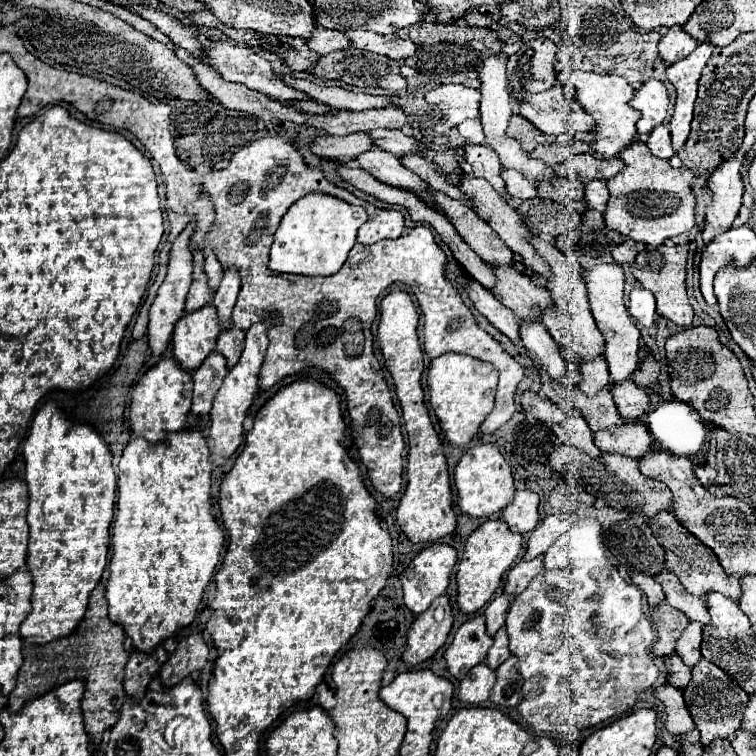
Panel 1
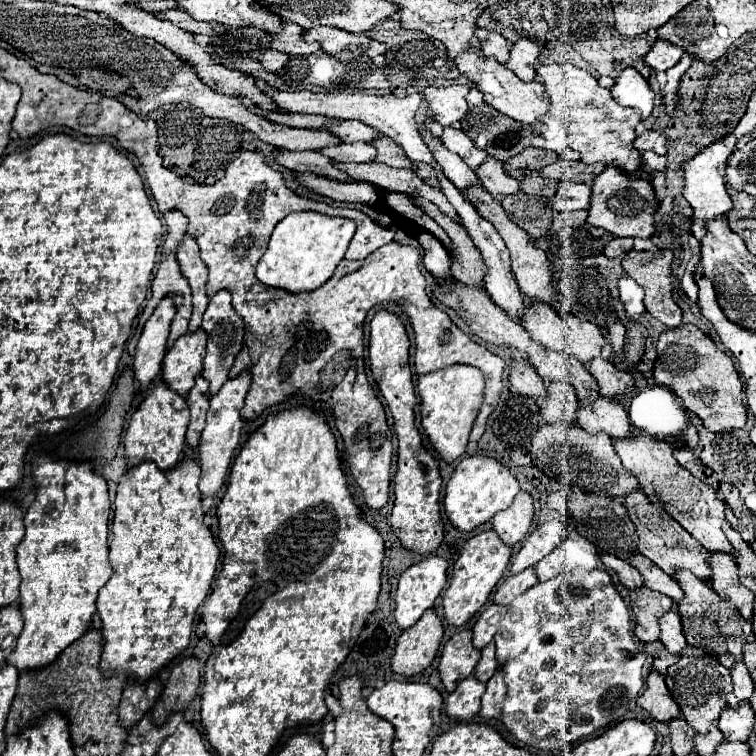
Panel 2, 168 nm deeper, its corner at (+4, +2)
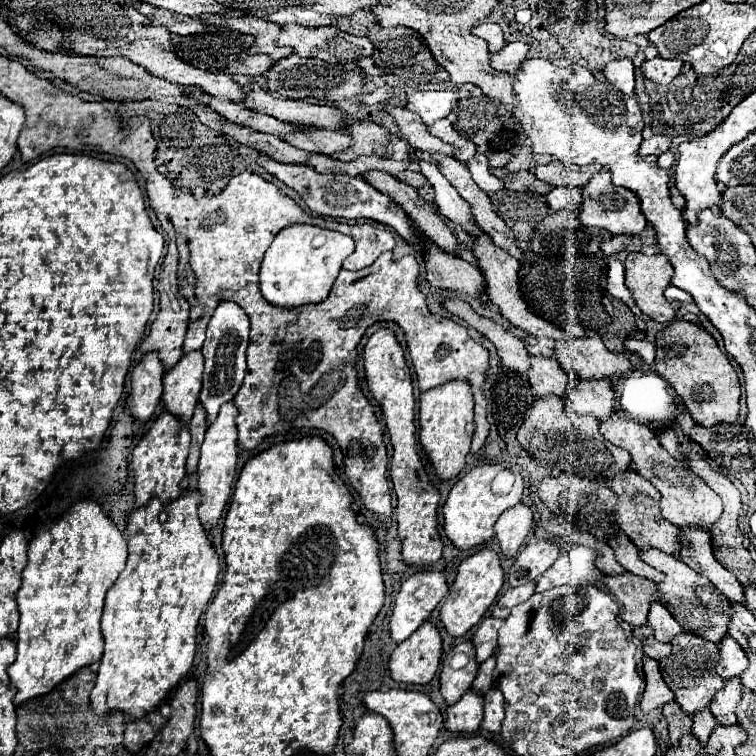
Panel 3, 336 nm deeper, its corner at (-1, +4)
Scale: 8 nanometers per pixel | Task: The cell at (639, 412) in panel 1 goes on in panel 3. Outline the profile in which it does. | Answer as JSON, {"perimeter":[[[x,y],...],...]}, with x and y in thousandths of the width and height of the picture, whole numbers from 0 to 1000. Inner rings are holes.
{"perimeter":[[[792,443],[737,451],[734,467],[750,493],[761,491],[771,501],[813,501],[837,488],[829,472],[803,464]]]}

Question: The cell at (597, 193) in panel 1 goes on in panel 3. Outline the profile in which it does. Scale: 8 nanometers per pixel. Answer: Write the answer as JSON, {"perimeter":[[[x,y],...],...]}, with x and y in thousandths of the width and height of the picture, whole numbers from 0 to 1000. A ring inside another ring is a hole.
{"perimeter":[[[731,247],[731,253],[724,258],[726,276],[761,276],[769,271],[771,250],[769,247]]]}

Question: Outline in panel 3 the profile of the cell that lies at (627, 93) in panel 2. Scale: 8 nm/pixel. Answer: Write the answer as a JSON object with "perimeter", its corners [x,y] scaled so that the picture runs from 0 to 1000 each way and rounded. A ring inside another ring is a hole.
{"perimeter":[[[832,78],[808,81],[808,83],[800,86],[798,97],[813,118],[824,120],[829,128],[840,128],[840,89],[837,89],[837,81],[832,81]]]}

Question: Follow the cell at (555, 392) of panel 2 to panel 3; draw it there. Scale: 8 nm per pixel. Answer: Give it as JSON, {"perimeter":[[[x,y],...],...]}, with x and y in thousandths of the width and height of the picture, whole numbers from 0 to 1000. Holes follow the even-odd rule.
{"perimeter":[[[702,472],[700,507],[710,525],[737,522],[747,528],[750,520],[758,515],[750,491],[739,483],[737,475],[729,472]]]}

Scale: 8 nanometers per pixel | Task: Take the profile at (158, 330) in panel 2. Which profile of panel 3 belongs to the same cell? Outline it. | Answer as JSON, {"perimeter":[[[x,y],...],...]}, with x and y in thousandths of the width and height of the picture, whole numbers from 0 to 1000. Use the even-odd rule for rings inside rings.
{"perimeter":[[[197,464],[189,470],[187,480],[173,493],[173,528],[171,541],[187,560],[197,557],[216,520],[216,480],[210,470]]]}

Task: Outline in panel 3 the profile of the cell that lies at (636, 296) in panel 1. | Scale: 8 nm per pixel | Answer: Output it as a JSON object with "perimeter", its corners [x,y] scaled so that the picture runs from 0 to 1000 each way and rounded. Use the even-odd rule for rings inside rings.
{"perimeter":[[[808,343],[808,345],[806,345],[803,385],[806,385],[813,396],[824,398],[827,403],[837,403],[837,398],[840,398],[840,396],[835,393],[835,385],[832,385],[829,377],[827,377],[827,353],[824,353],[824,348],[816,345],[816,343]]]}

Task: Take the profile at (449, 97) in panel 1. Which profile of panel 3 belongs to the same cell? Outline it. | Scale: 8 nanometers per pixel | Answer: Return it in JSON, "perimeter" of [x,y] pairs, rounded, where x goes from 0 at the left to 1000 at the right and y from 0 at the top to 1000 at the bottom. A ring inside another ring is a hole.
{"perimeter":[[[552,120],[541,128],[538,144],[552,149],[562,165],[589,157],[604,139],[604,120]]]}

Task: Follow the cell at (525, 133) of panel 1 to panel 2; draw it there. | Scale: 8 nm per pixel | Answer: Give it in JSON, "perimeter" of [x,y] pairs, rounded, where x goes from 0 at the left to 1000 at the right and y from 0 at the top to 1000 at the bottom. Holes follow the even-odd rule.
{"perimeter":[[[648,139],[622,142],[608,163],[611,173],[627,187],[627,192],[661,213],[672,213],[701,194],[706,181],[704,168],[664,152]]]}

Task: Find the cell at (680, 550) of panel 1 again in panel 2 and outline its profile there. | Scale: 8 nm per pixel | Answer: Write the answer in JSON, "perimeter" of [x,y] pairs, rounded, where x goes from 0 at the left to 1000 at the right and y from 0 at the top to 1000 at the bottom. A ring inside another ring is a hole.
{"perimeter":[[[841,647],[833,649],[825,660],[825,671],[831,684],[836,687],[836,692],[841,694],[841,705],[844,705],[844,729],[857,737],[862,745],[868,745],[878,758],[884,758],[886,763],[897,755],[897,753],[907,753],[915,755],[921,763],[926,766],[939,766],[939,747],[934,745],[937,739],[937,729],[913,708],[905,702],[905,697],[899,697],[886,681],[881,681],[881,676],[870,668],[862,668],[860,660],[854,660],[854,655]]]}

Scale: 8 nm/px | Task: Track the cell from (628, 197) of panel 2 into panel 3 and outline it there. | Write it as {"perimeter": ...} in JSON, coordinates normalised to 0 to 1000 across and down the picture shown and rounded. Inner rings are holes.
{"perimeter":[[[798,224],[795,229],[784,231],[782,239],[771,247],[771,269],[769,269],[769,284],[766,284],[771,298],[782,298],[782,300],[795,300],[803,303],[811,311],[845,311],[848,306],[856,303],[856,290],[851,287],[845,263],[840,261],[840,255],[808,245],[808,229],[803,224]]]}

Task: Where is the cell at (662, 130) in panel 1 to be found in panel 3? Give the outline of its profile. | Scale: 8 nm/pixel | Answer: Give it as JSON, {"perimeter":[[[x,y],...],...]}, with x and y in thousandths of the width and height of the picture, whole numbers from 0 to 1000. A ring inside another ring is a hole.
{"perimeter":[[[864,179],[858,184],[851,184],[845,194],[845,205],[874,205],[885,197],[885,184],[880,179]]]}

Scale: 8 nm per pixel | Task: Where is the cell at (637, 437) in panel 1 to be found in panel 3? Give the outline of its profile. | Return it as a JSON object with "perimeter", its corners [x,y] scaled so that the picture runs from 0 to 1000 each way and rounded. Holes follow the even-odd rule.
{"perimeter":[[[755,493],[758,515],[747,528],[747,538],[763,549],[782,549],[795,557],[811,552],[813,541],[813,520],[808,504],[798,501],[769,501],[763,493]]]}

